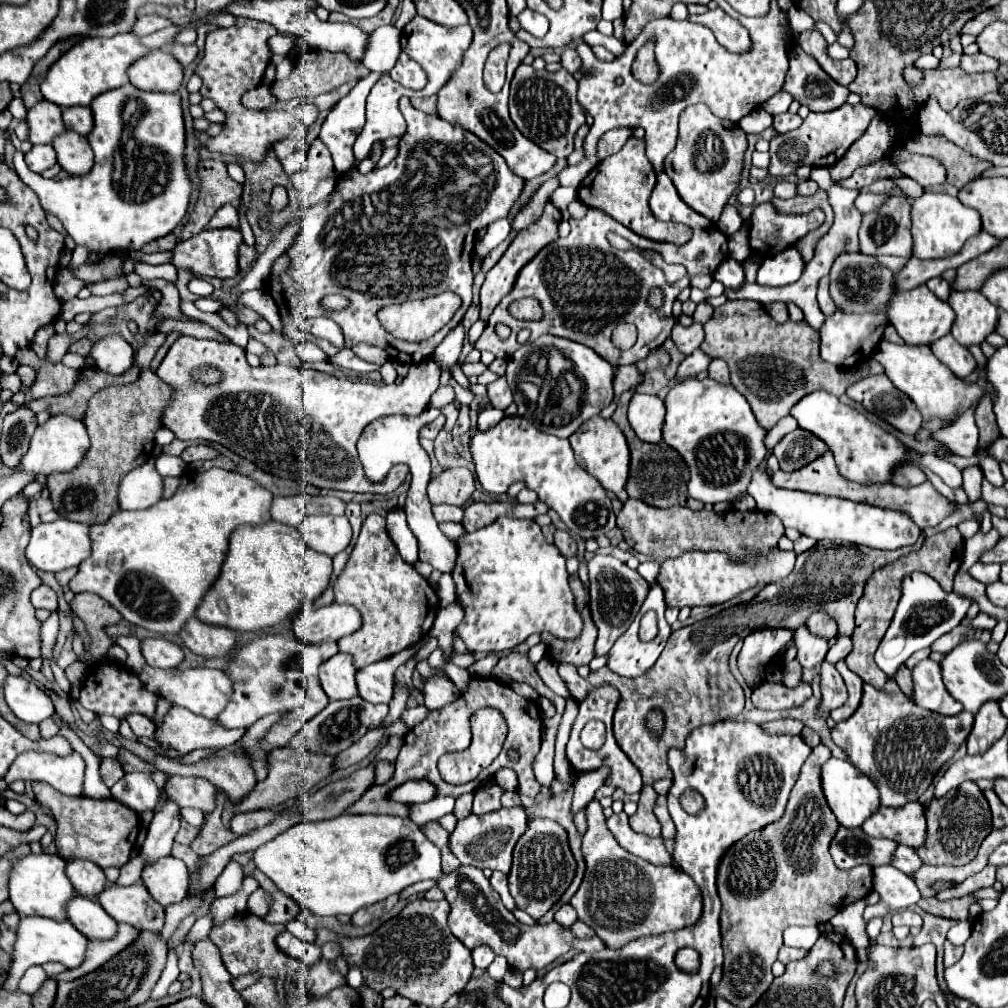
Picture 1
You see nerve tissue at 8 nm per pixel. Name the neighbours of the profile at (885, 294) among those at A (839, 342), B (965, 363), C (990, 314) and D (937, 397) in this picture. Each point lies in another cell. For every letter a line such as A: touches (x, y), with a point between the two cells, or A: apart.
A: touches (865, 312)
B: touches (939, 338)
C: touches (954, 315)
D: touches (916, 344)

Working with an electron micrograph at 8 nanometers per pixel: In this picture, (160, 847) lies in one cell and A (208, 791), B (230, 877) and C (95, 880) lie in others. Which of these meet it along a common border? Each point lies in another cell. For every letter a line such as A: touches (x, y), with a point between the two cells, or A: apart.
A: touches (173, 800)
B: apart
C: apart

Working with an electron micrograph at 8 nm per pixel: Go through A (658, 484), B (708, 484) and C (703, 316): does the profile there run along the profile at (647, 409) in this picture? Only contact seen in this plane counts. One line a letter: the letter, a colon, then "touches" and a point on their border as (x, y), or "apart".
A: touches (631, 426)
B: touches (663, 419)
C: apart

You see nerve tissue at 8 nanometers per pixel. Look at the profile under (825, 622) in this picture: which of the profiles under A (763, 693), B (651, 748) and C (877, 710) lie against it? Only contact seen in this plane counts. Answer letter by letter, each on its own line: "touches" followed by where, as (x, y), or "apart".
A: apart
B: touches (829, 615)
C: apart

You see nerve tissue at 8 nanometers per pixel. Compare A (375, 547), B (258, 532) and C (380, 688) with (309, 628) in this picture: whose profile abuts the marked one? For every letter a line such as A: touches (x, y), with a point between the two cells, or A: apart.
A: touches (357, 611)
B: touches (296, 613)
C: apart

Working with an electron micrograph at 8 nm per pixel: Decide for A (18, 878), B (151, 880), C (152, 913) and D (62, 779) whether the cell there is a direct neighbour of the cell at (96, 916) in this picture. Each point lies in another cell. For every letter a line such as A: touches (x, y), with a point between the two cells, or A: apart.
A: touches (66, 905)
B: apart
C: touches (105, 910)
D: apart

